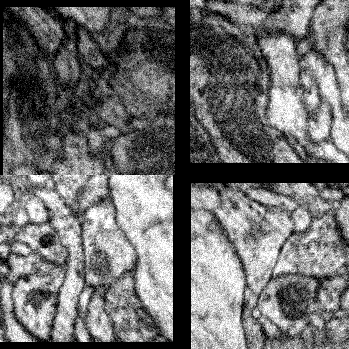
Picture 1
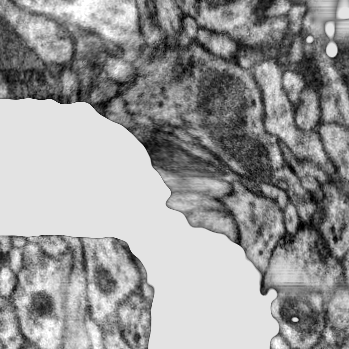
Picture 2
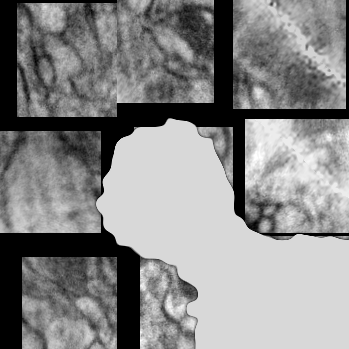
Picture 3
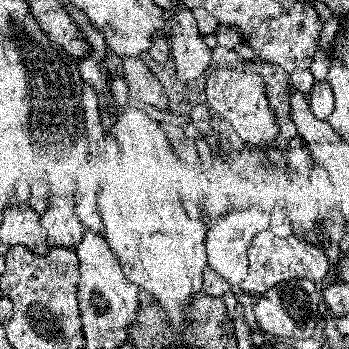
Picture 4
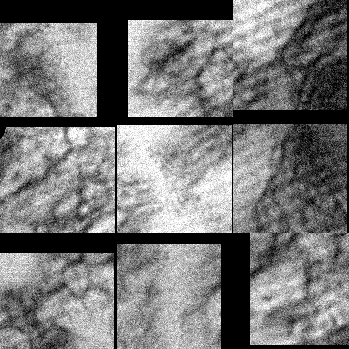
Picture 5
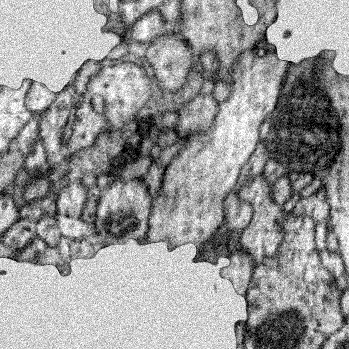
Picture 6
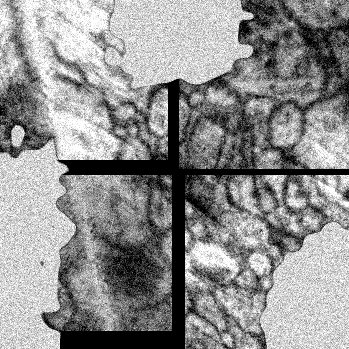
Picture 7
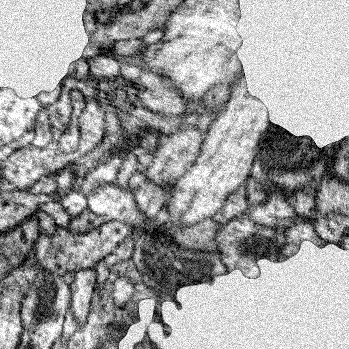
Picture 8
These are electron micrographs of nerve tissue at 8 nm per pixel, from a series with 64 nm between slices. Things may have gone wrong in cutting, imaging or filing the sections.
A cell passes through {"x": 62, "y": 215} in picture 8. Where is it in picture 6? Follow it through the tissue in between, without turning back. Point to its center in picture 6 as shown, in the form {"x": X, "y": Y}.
{"x": 73, "y": 227}

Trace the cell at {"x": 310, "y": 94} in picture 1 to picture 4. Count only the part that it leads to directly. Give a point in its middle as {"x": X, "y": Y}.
{"x": 302, "y": 80}

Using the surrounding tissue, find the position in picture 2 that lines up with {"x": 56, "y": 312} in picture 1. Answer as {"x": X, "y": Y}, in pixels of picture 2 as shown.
{"x": 59, "y": 320}

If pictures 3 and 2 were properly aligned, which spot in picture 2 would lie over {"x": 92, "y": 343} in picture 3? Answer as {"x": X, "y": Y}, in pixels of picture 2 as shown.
{"x": 282, "y": 236}

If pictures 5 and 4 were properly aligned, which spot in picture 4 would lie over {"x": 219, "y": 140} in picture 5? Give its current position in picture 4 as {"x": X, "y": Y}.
{"x": 180, "y": 131}

